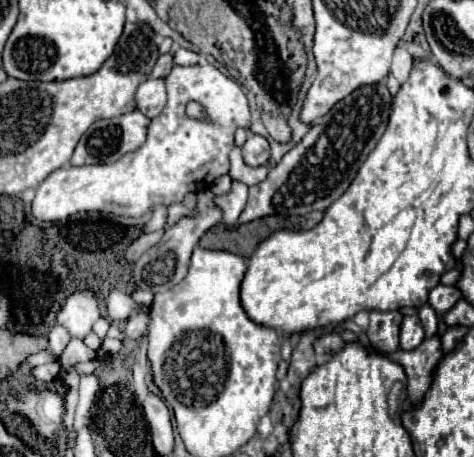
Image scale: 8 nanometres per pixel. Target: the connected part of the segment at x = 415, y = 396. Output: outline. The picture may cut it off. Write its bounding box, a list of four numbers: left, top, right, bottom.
[389,334,443,404]

